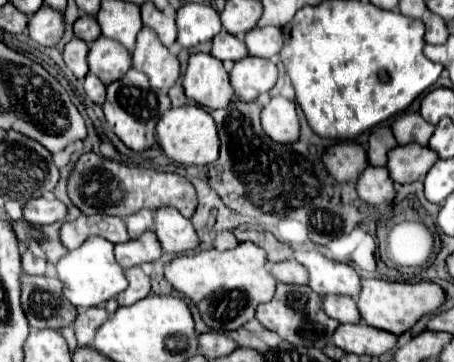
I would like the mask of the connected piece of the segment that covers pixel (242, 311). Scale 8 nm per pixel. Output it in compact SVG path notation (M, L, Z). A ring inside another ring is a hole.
M240 242L236 248L226 252L206 250L176 256L170 264L164 266L164 276L174 290L196 304L208 328L232 332L254 318L258 304L272 300L276 280L268 272L266 264L268 260L262 248L252 242Z

